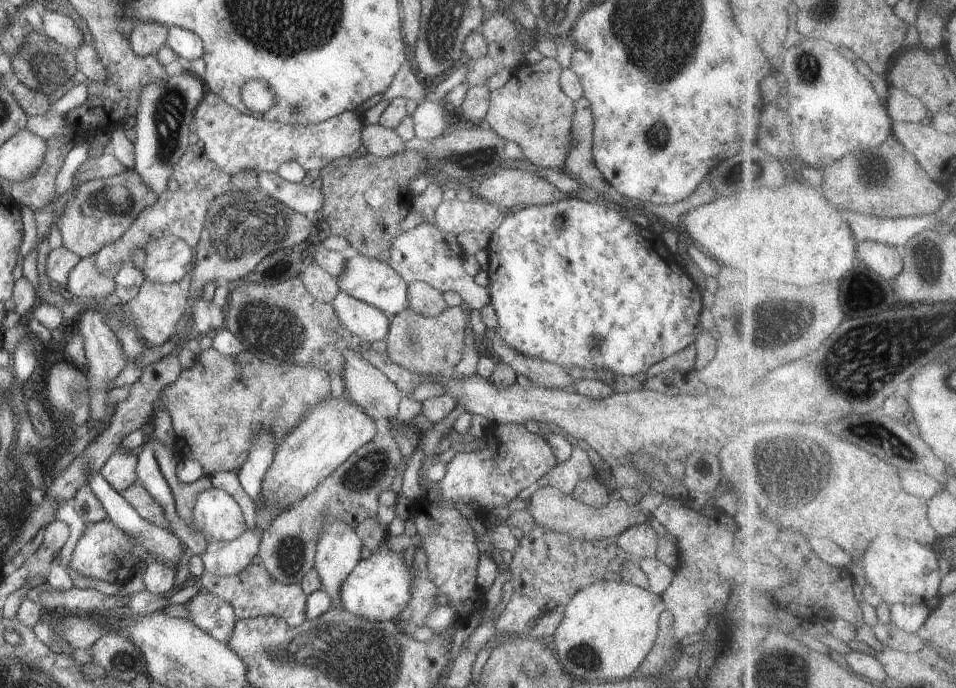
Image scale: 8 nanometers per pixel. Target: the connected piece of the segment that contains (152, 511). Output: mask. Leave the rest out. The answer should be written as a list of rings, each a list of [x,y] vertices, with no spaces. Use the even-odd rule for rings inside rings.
[[[134,482],[132,486],[128,486],[124,492],[121,492],[121,495],[126,498],[128,504],[131,504],[140,513],[142,518],[145,518],[148,522],[153,522],[160,528],[170,529],[170,532],[172,532],[162,506],[158,504],[158,500],[154,500],[152,494],[148,494],[148,490],[142,482]]]

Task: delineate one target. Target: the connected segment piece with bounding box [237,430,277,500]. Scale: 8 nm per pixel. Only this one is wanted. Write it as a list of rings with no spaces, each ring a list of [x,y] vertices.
[[[266,430],[256,432],[252,438],[252,452],[238,469],[237,477],[244,492],[254,500],[260,495],[264,474],[272,466],[276,446],[277,442],[272,434],[268,434]]]

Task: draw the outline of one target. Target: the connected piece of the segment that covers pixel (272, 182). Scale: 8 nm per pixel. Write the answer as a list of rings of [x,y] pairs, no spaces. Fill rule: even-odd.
[[[268,172],[260,174],[258,180],[260,180],[260,190],[266,192],[266,195],[298,213],[312,216],[314,212],[322,209],[324,196],[321,189],[303,183],[291,183],[277,174],[268,174]]]

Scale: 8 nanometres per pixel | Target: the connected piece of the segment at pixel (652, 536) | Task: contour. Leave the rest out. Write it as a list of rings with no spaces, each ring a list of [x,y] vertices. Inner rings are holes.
[[[648,522],[631,526],[615,538],[616,544],[635,559],[655,558],[658,550],[658,535]]]

